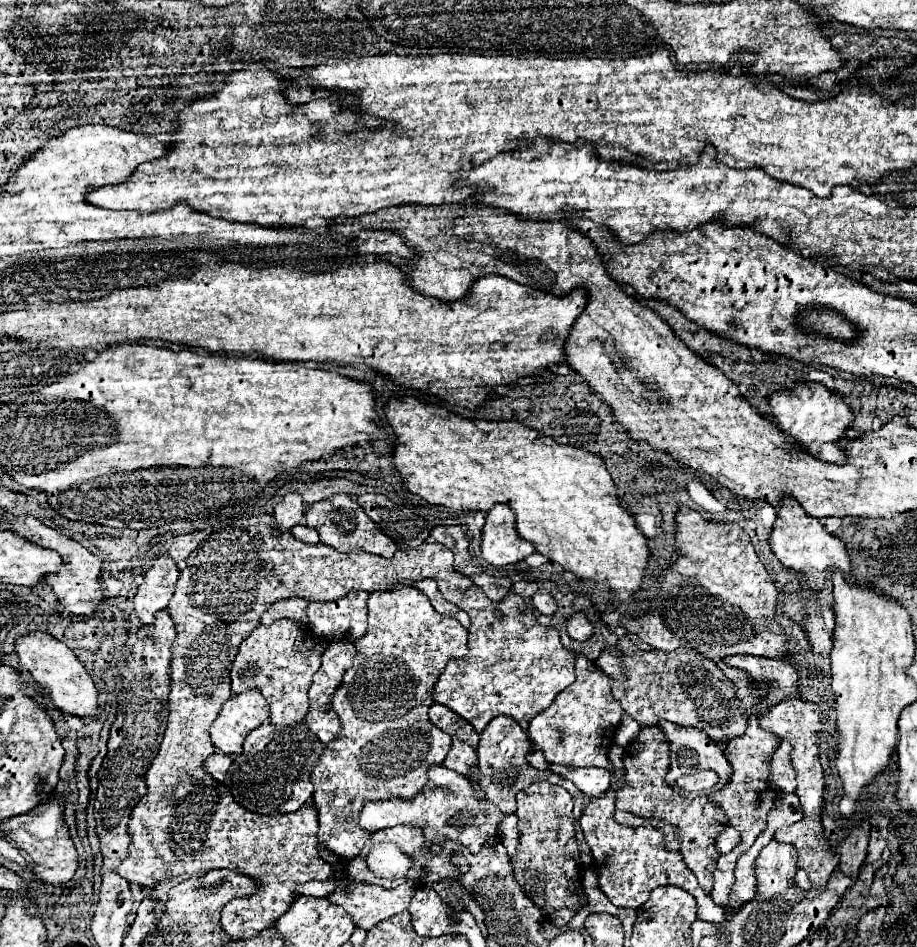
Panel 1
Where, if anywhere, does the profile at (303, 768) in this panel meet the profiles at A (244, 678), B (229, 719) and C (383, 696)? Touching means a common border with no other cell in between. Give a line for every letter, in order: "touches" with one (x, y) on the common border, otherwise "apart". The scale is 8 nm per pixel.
A: touches (284, 725)
B: touches (247, 735)
C: touches (311, 771)

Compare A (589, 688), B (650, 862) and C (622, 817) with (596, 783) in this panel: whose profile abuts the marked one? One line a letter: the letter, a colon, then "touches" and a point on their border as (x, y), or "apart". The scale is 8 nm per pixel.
A: touches (581, 766)
B: touches (606, 788)
C: apart

